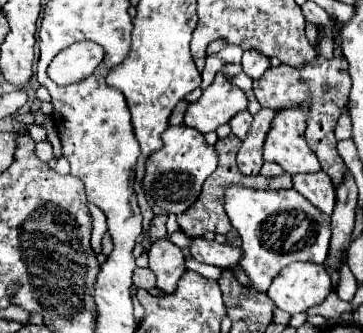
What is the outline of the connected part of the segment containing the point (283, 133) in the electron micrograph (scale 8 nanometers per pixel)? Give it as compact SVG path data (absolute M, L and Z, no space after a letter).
M307 105L279 111L265 139L263 159L279 163L289 175L321 171L315 153L305 141L305 119L309 119Z

